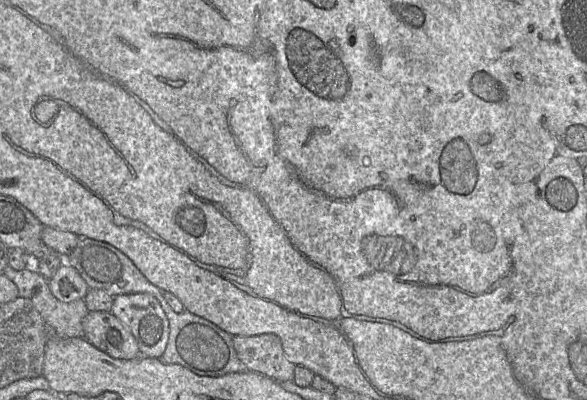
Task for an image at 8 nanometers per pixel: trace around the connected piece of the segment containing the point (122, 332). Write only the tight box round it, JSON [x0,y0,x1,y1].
[82,311,141,359]

